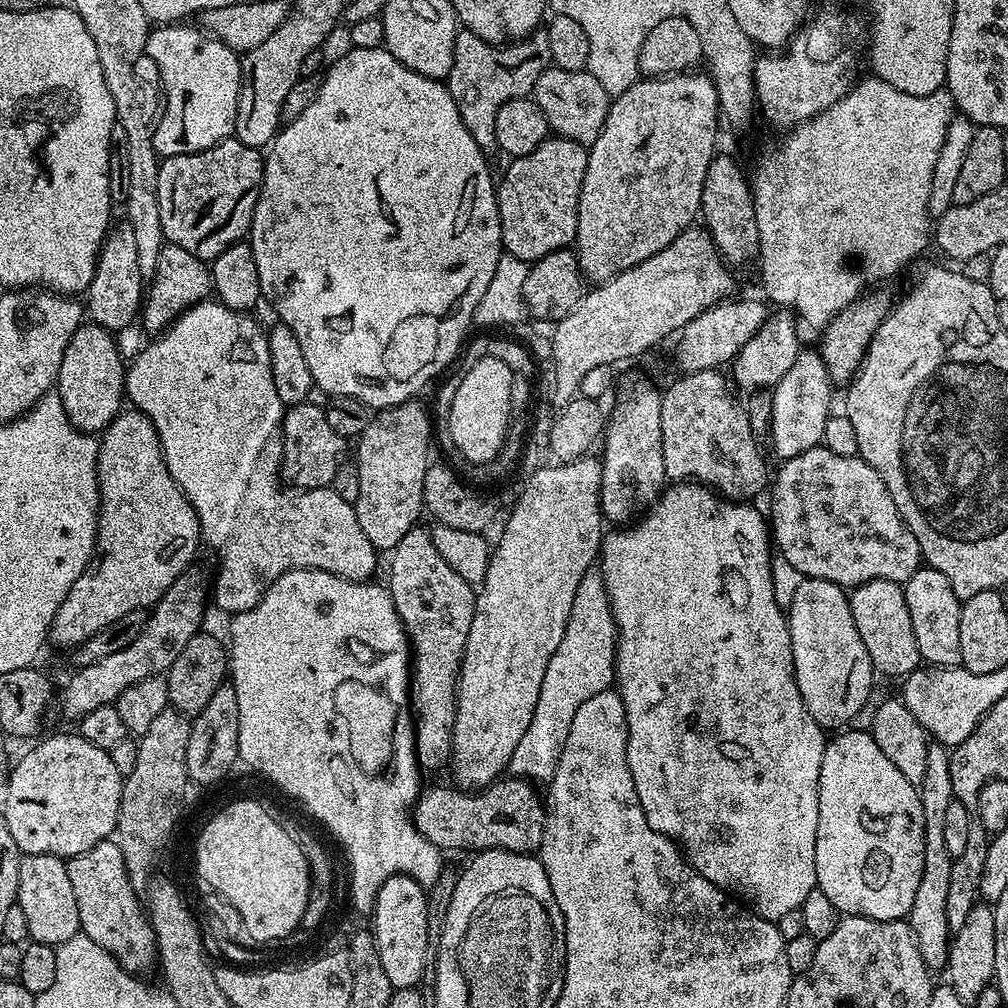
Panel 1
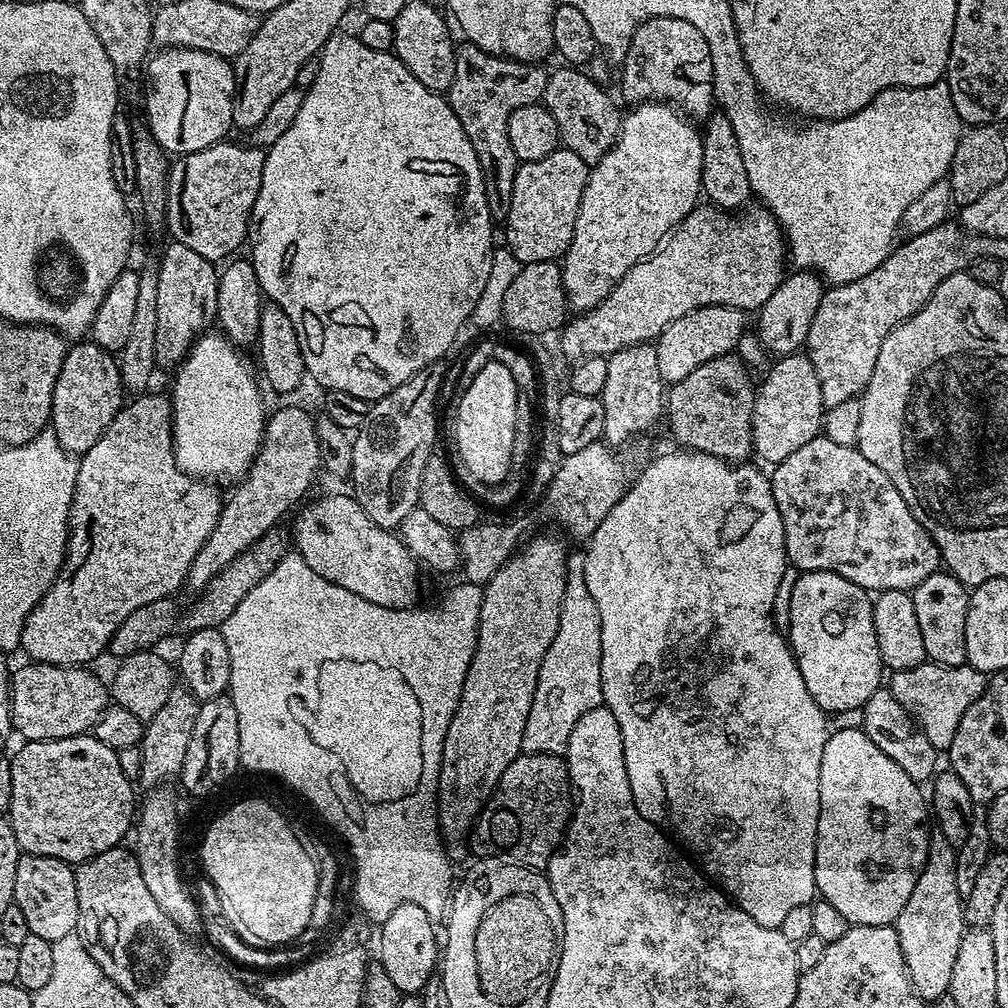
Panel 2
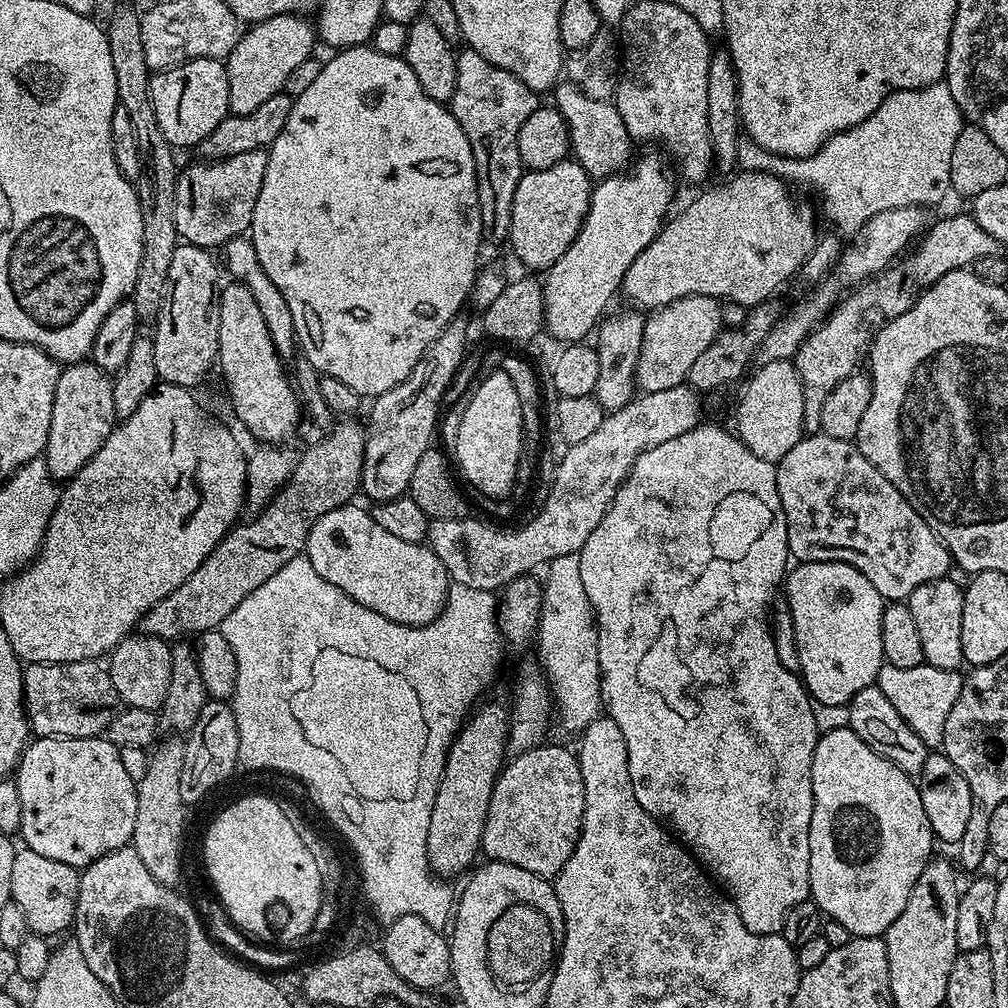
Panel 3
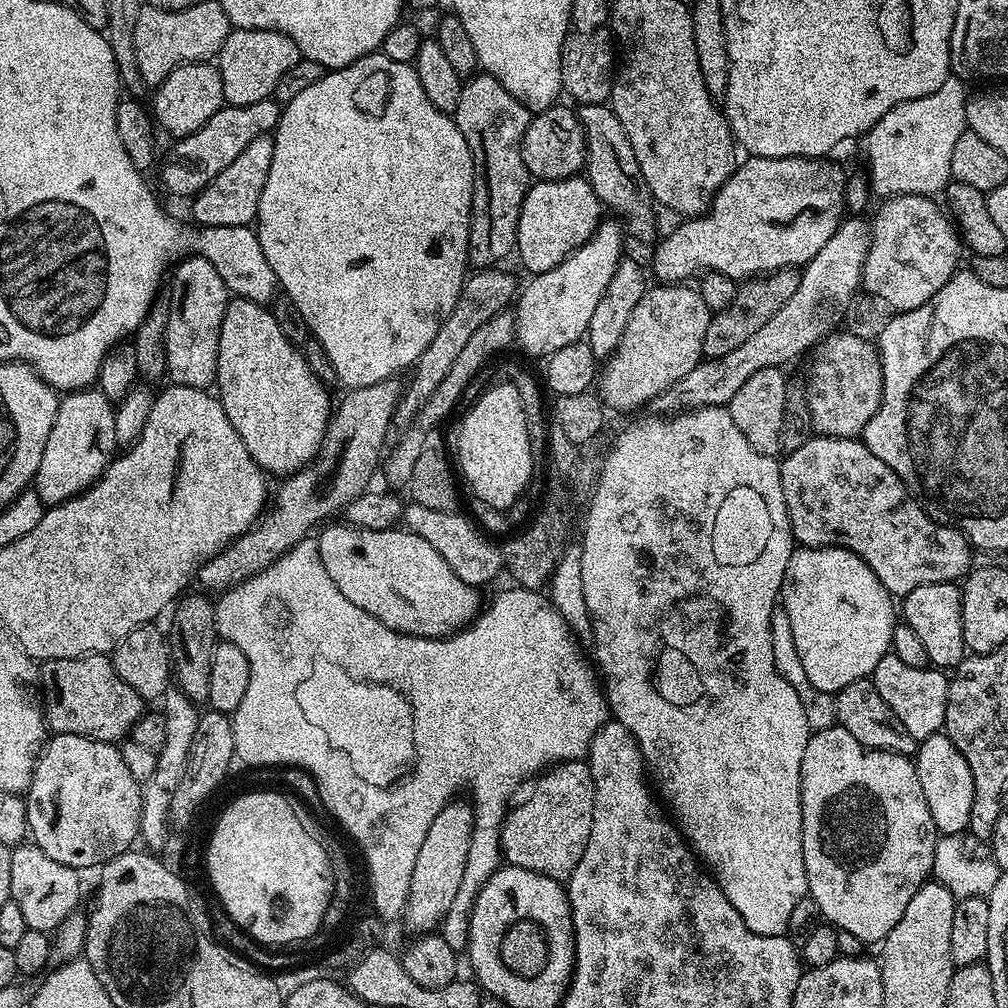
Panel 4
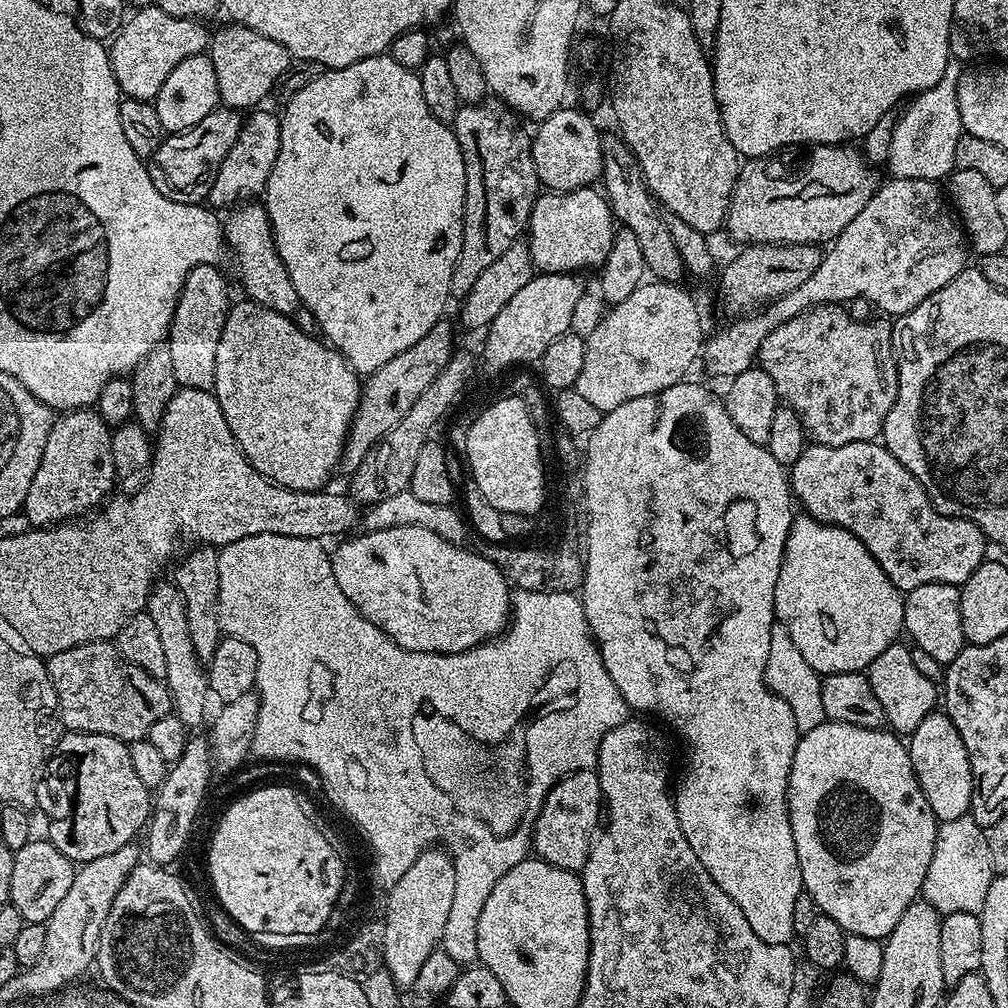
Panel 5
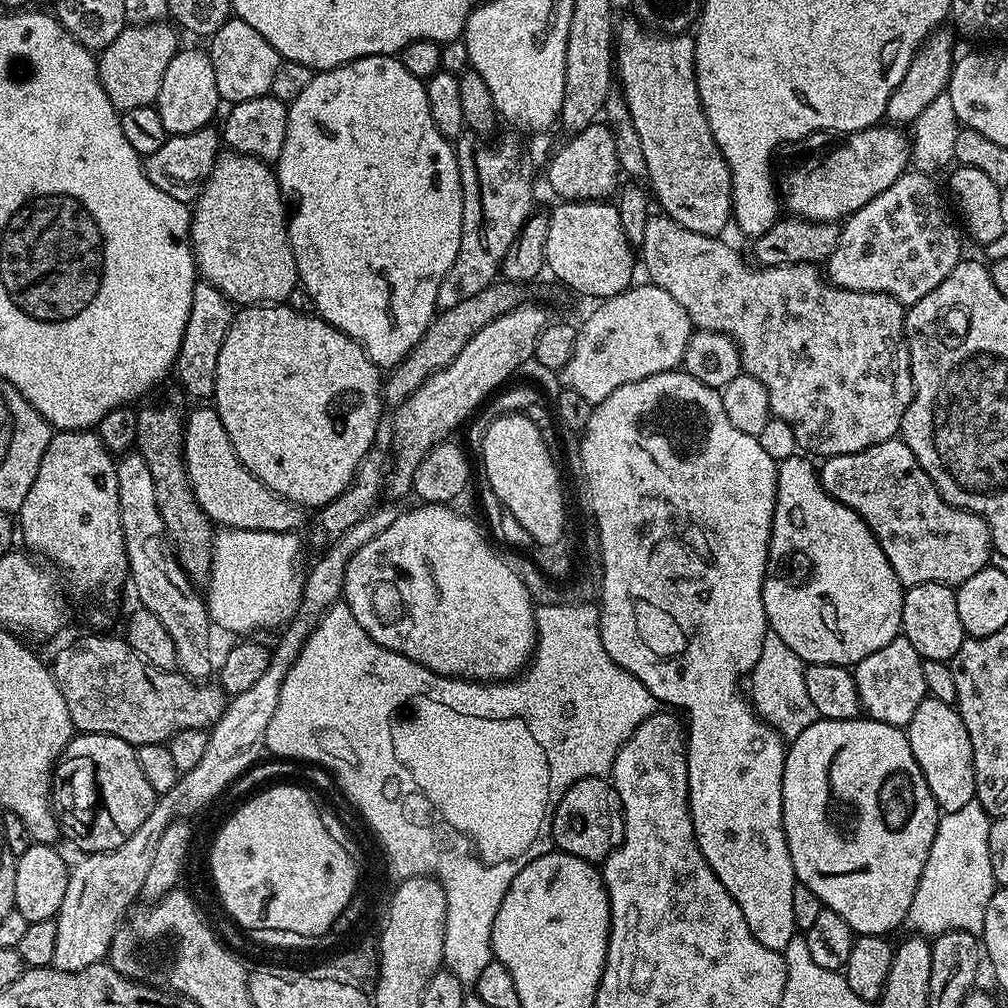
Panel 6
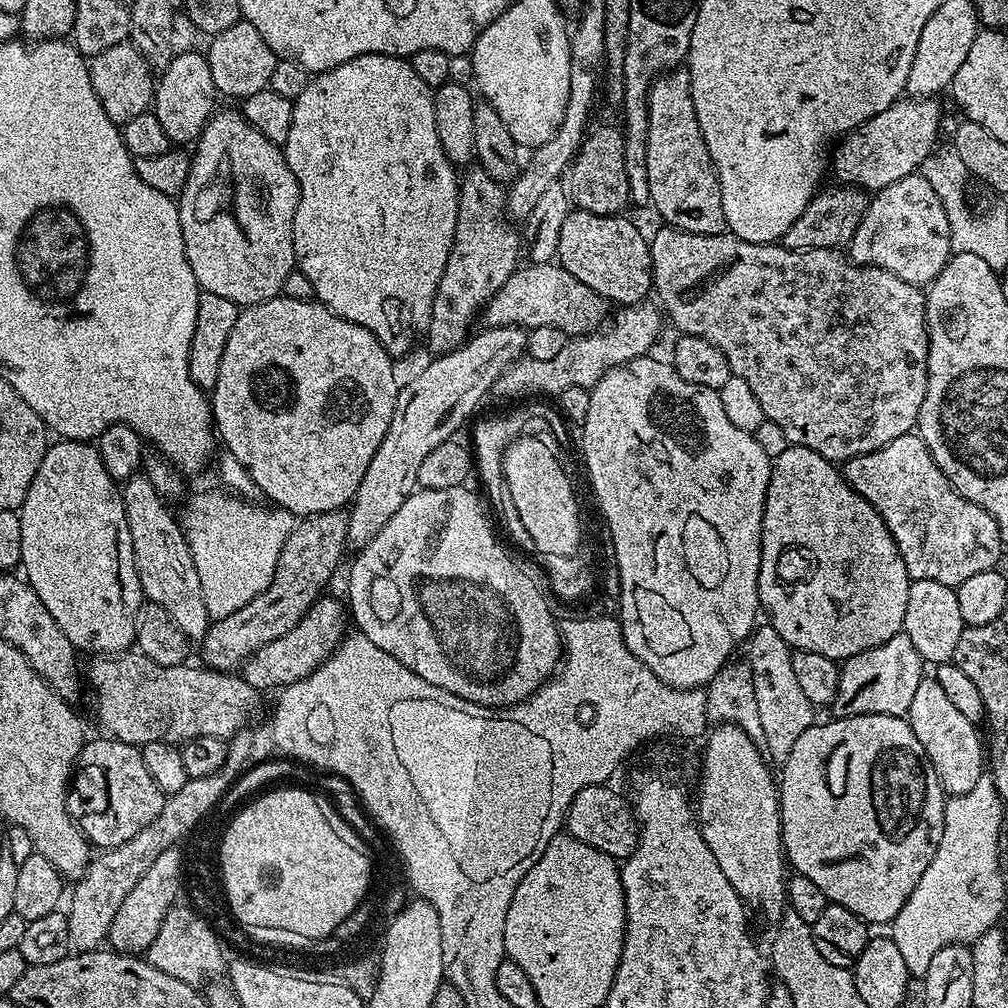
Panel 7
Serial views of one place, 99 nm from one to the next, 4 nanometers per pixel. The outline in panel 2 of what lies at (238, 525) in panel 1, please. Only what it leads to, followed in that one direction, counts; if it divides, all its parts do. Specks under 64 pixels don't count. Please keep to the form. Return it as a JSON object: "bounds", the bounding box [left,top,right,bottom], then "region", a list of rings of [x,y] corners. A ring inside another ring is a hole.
{"bounds":[170,331,420,608],"region":[[[219,331],[205,332],[199,340],[192,343],[192,349],[175,369],[176,377],[172,380],[172,392],[170,391],[172,453],[178,466],[197,480],[215,482],[220,486],[224,486],[227,480],[239,482],[244,479],[264,437],[266,411],[264,412],[264,400],[260,397],[262,384],[254,371],[253,361],[251,364],[240,352],[243,351]],[[347,495],[324,496],[321,500],[314,501],[309,508],[299,509],[301,512],[296,520],[296,540],[294,536],[295,551],[304,559],[306,566],[314,570],[314,574],[322,574],[322,578],[342,586],[342,590],[350,590],[350,594],[358,594],[358,598],[366,598],[366,602],[374,602],[387,608],[413,607],[420,596],[416,557],[395,531],[370,522],[366,510],[362,510],[355,495]]]}

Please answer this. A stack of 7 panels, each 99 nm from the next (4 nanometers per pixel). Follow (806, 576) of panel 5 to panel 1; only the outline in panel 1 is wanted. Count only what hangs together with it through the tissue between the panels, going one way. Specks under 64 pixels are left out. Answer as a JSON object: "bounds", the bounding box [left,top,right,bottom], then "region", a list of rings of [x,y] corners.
{"bounds":[786,578,874,730],"region":[[[805,578],[786,609],[798,690],[814,722],[818,722],[825,730],[840,730],[848,726],[854,714],[866,706],[868,697],[874,692],[874,669],[870,654],[866,654],[866,646],[862,646],[862,634],[858,634],[858,626],[854,626],[854,614],[850,610],[848,597],[849,593],[834,582]]]}

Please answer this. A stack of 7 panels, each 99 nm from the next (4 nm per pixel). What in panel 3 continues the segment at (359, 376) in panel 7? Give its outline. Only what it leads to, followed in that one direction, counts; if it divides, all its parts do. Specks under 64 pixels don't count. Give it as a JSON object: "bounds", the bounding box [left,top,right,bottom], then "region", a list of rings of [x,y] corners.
{"bounds":[218,282,302,446],"region":[[[239,282],[225,283],[220,289],[218,318],[218,372],[220,368],[224,375],[232,408],[245,430],[260,439],[257,441],[268,446],[279,445],[283,441],[280,439],[290,435],[302,420],[302,407],[289,373],[284,373],[285,361],[276,353],[274,342],[270,342],[252,291]]]}

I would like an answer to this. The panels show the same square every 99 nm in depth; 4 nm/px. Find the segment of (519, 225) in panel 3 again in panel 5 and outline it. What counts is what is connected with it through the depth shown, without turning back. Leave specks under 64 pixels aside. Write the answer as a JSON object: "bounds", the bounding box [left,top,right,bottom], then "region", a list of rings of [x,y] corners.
{"bounds":[526,186,616,274],"region":[[[592,186],[569,192],[545,191],[536,197],[526,229],[532,267],[540,274],[580,274],[583,268],[599,269],[610,254],[616,230],[614,213],[603,191]]]}

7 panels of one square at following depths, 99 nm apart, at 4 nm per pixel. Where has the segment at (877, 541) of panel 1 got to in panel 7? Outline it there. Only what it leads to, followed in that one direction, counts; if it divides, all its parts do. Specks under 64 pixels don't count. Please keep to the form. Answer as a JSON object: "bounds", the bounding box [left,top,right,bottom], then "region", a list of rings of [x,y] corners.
{"bounds":[842,431,1002,588],"region":[[[915,431],[907,432],[902,438],[894,438],[882,450],[874,450],[870,454],[862,454],[858,458],[843,461],[842,475],[844,481],[886,522],[898,550],[902,554],[902,562],[906,562],[909,581],[933,580],[942,582],[942,586],[957,588],[966,578],[974,574],[993,571],[999,565],[1002,545],[998,534],[998,522],[982,510],[974,502],[962,498],[958,490],[938,470],[938,462],[930,454],[924,439]]]}

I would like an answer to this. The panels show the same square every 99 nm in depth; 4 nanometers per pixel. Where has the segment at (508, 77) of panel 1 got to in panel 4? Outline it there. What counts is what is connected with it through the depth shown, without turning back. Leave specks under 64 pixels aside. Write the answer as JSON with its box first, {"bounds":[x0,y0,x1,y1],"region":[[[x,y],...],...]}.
{"bounds":[454,74,533,270],"region":[[[473,74],[460,85],[460,97],[454,113],[458,130],[466,138],[474,158],[474,186],[472,187],[472,223],[468,239],[469,265],[483,270],[513,255],[518,234],[520,207],[530,187],[526,162],[522,162],[522,142],[533,118],[498,78],[487,74]]]}

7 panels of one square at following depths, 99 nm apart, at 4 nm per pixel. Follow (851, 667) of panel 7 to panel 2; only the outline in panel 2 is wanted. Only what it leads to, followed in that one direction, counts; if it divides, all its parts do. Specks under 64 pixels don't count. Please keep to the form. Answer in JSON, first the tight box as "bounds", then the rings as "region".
{"bounds":[890,662,986,750],"region":[[[925,662],[914,666],[910,670],[892,672],[890,690],[894,698],[908,711],[908,715],[915,720],[917,726],[930,738],[930,746],[937,750],[946,750],[950,742],[954,742],[954,730],[958,730],[958,722],[962,714],[974,706],[974,702],[984,692],[986,683],[985,673],[971,668],[968,663],[962,666],[942,666]]]}

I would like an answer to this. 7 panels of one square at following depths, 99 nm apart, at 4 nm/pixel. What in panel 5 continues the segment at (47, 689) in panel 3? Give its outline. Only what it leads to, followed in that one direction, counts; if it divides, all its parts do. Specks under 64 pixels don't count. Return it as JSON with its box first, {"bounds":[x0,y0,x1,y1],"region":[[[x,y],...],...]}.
{"bounds":[47,640,172,742],"region":[[[95,640],[76,644],[70,650],[47,657],[48,677],[56,691],[56,707],[60,723],[69,732],[106,734],[125,742],[142,740],[147,737],[150,726],[172,712],[172,696],[163,680],[156,680],[146,670],[128,663],[117,650],[112,640]]]}

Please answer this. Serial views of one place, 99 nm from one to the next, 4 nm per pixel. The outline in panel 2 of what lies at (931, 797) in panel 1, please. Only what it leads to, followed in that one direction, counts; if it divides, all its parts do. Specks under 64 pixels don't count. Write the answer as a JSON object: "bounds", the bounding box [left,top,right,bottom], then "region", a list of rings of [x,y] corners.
{"bounds":[894,830,966,1002],"region":[[[939,830],[933,831],[928,838],[928,861],[914,882],[914,890],[902,906],[894,925],[898,942],[902,946],[904,965],[908,967],[908,977],[920,999],[925,1002],[937,1000],[947,993],[950,974],[954,971],[958,946],[966,931],[964,906],[958,894],[956,877],[956,848]]]}

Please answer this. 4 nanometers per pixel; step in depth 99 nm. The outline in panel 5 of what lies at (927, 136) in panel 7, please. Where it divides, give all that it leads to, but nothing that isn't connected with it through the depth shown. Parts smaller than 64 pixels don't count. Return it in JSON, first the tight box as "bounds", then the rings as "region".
{"bounds":[726,142,877,246],"region":[[[809,142],[803,146],[789,146],[779,149],[767,156],[745,159],[741,163],[740,173],[730,198],[726,232],[729,232],[737,240],[737,245],[740,246],[749,244],[814,244],[820,246],[823,245],[823,240],[825,242],[835,240],[842,230],[846,230],[846,226],[850,226],[850,222],[854,222],[854,218],[858,218],[862,206],[866,206],[866,202],[870,202],[870,198],[877,190],[876,176],[868,169],[868,164],[864,159],[866,159],[865,153],[859,147],[849,146],[844,142]]]}

